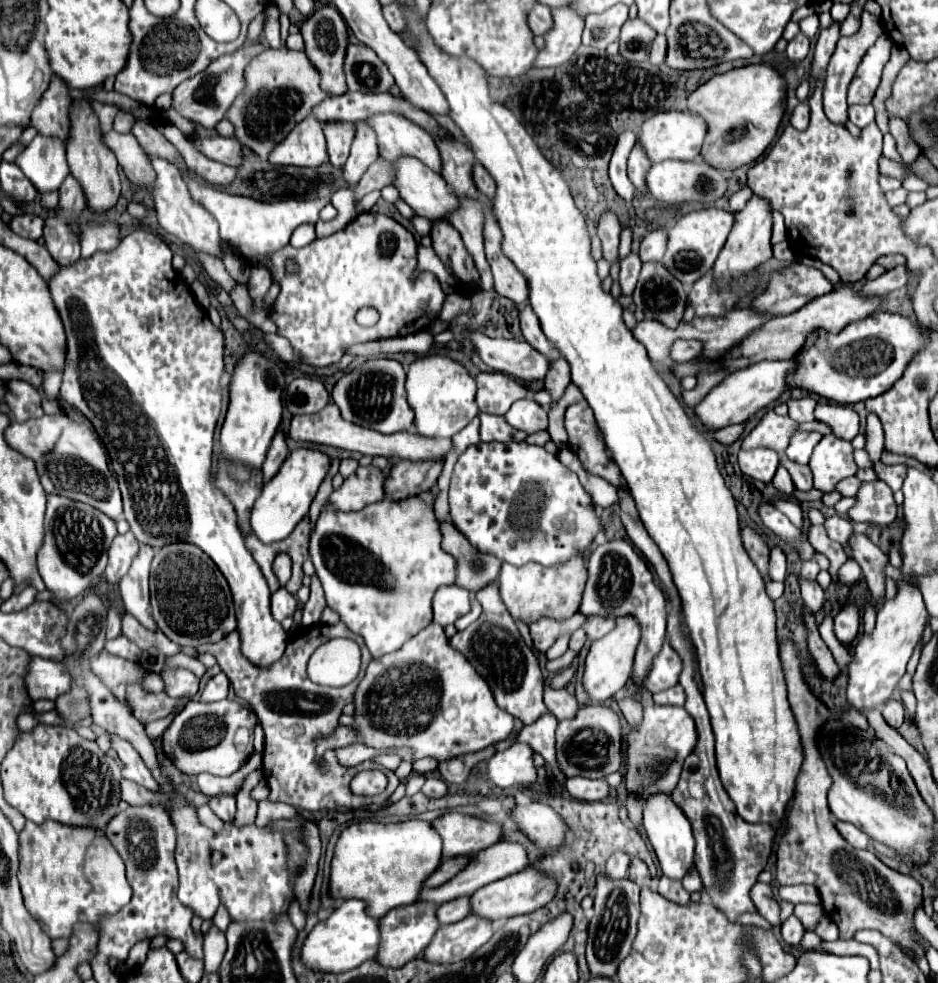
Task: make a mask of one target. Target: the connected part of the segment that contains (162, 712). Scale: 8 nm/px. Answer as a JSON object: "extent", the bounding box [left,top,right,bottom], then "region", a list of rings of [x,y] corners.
{"extent":[126,683,176,725],"region":[[[132,683],[126,687],[126,701],[132,709],[132,715],[142,723],[148,725],[172,713],[176,707],[176,699],[166,697],[166,693],[148,693],[140,683]]]}

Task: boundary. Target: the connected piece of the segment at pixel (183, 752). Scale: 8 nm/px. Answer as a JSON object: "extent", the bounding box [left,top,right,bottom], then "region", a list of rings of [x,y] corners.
{"extent":[162,699,258,777],"region":[[[192,699],[164,731],[162,747],[172,763],[186,775],[198,775],[206,771],[218,777],[228,777],[236,773],[254,753],[252,741],[256,723],[258,719],[254,711],[242,707],[236,701],[224,699],[216,703],[202,703]]]}

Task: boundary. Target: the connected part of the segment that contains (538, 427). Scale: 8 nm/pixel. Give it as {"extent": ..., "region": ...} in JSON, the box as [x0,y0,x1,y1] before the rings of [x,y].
{"extent":[504,399,548,433],"region":[[[520,399],[516,401],[510,411],[504,415],[504,419],[516,427],[522,429],[526,433],[536,433],[548,427],[548,415],[546,411],[534,401],[534,399]]]}

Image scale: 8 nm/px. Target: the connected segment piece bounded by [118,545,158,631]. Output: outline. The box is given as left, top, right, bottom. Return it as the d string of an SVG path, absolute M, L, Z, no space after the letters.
M142 545L130 571L126 573L126 577L122 577L118 589L122 593L126 611L134 615L140 621L140 625L144 625L148 631L158 631L154 619L150 617L150 595L148 595L148 571L152 557L154 549Z

